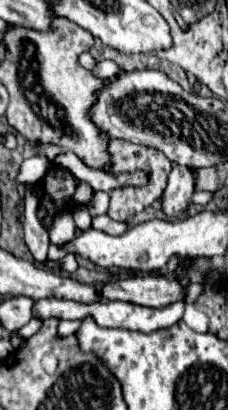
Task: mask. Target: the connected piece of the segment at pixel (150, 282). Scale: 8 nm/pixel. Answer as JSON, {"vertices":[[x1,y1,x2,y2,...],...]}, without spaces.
{"vertices":[[134,276,128,280,116,280,106,284,100,294,106,300,126,300,150,308,166,308,186,296,178,278,164,276]]}

